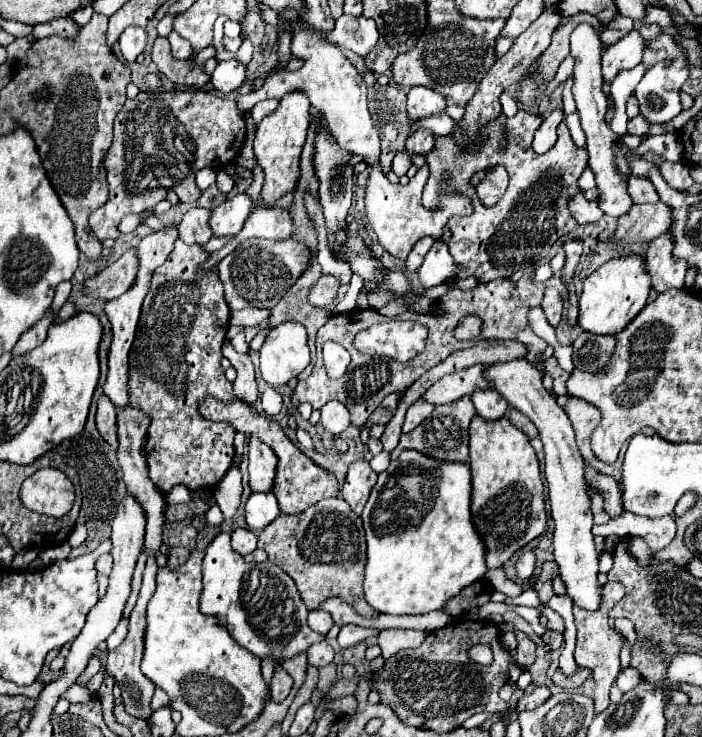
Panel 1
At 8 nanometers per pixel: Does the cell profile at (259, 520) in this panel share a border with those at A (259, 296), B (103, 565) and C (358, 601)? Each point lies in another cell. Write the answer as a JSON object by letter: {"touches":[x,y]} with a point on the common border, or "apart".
{"A":"apart","B":"apart","C":{"touches":[269,523]}}

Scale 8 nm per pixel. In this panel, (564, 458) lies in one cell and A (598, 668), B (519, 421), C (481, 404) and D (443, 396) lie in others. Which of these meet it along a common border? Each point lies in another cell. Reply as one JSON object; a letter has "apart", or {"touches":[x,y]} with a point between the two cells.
{"A":{"touches":[593,610]},"B":{"touches":[527,417]},"C":{"touches":[502,396]},"D":{"touches":[488,377]}}

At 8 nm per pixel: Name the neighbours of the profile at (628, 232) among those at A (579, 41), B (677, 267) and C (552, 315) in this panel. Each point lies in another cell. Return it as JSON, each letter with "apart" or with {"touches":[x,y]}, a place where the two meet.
{"A":{"touches":[628,213]},"B":{"touches":[657,236]},"C":"apart"}

